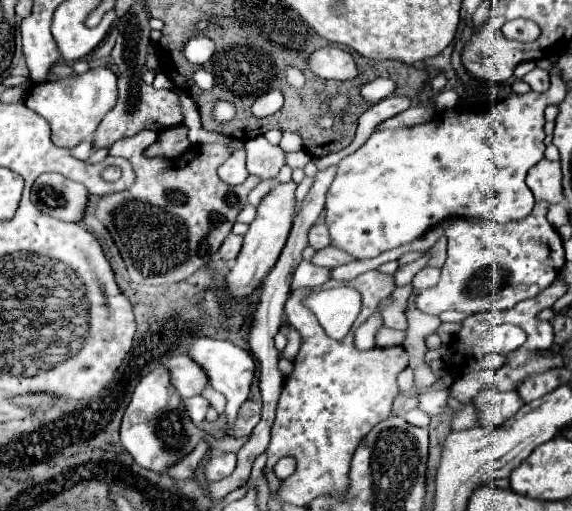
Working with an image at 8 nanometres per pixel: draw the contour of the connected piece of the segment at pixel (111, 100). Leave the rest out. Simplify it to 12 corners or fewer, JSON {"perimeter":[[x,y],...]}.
{"perimeter":[[105,67],[33,83],[25,105],[75,147],[117,103]]}

